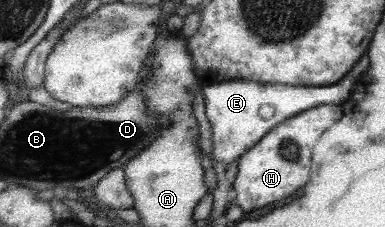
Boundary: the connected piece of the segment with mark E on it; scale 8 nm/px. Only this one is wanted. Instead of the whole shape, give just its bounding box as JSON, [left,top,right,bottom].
[202,57,369,163]

